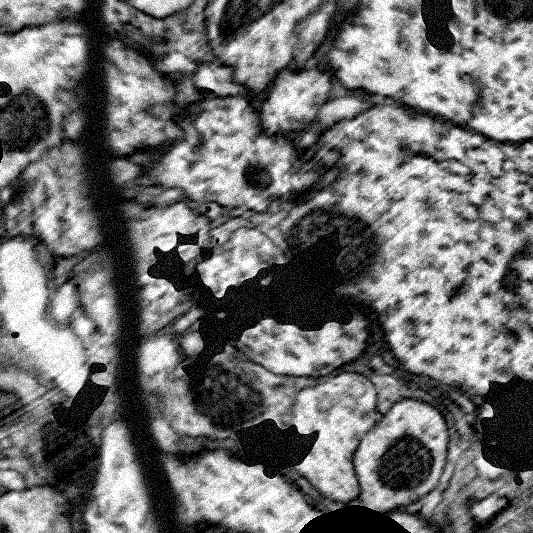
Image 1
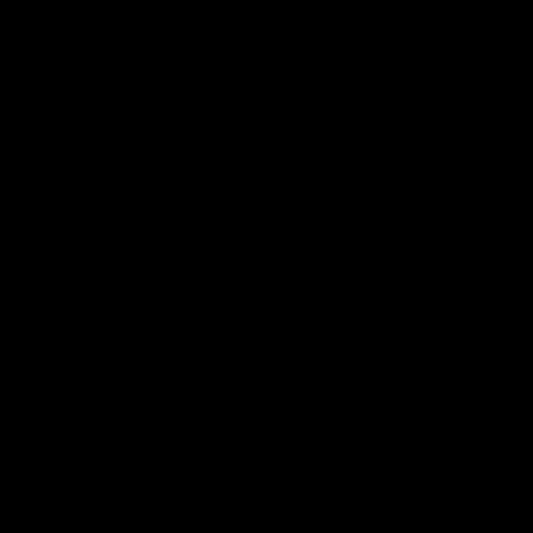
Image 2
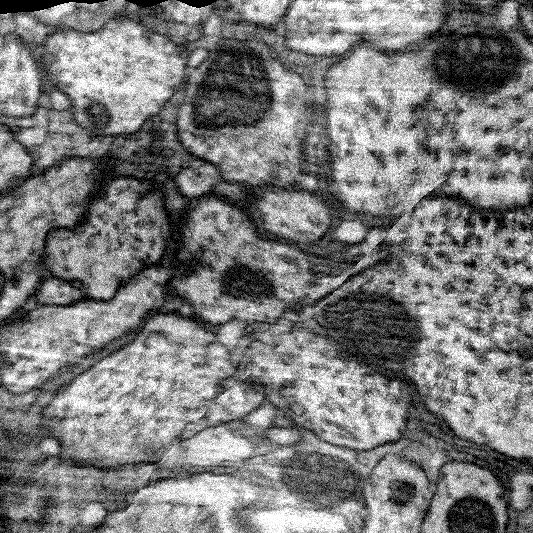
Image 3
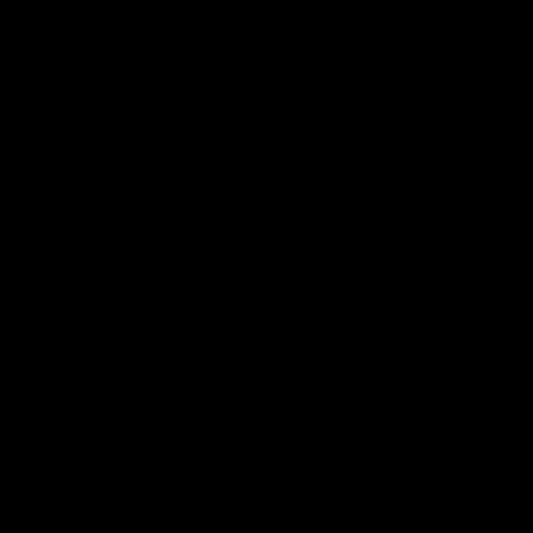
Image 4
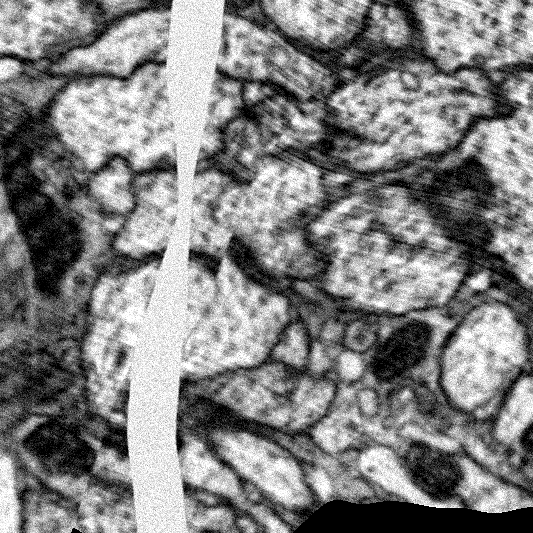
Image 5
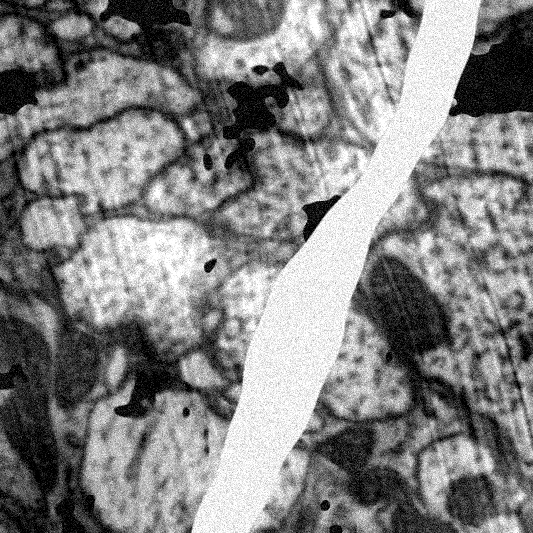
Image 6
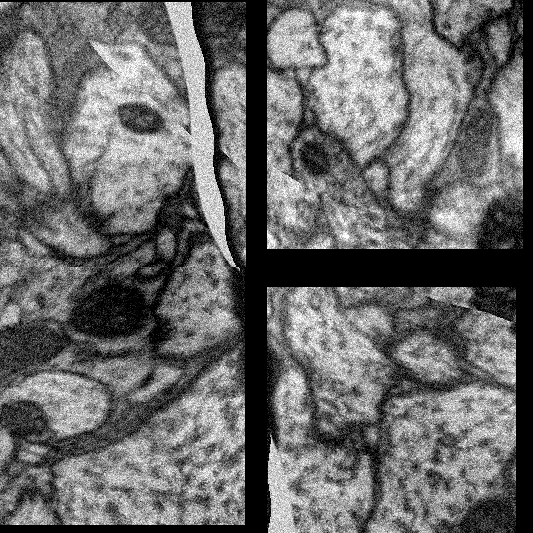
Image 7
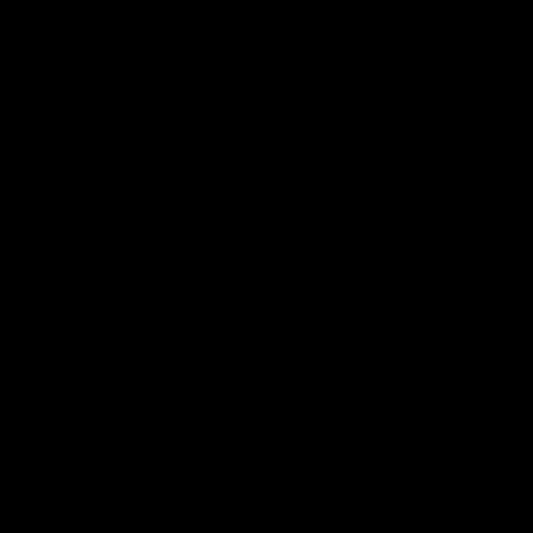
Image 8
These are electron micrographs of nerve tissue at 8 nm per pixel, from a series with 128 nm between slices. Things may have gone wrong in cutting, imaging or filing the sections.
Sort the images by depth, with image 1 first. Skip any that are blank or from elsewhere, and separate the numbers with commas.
1, 3, 6, 7, 5

